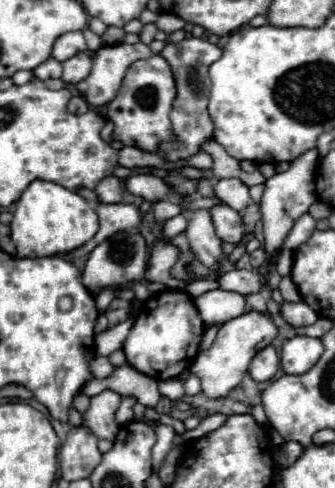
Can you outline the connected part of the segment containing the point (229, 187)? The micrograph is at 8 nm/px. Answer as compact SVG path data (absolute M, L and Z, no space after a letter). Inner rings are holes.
M238 178L218 180L216 186L214 186L214 192L216 192L216 196L218 196L224 204L228 204L230 208L234 208L234 210L238 210L238 212L242 212L242 210L248 206L248 202L250 202L250 190L248 190L248 186L246 186L242 180L238 180Z

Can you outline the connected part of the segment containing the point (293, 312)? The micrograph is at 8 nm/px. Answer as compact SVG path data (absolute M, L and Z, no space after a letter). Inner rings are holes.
M284 302L280 308L280 314L292 324L292 326L308 326L318 320L318 314L306 304L306 302Z

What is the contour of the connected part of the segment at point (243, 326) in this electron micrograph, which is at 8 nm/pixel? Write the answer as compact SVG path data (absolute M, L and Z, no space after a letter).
M254 310L252 312L244 312L242 316L228 320L218 330L218 336L216 336L214 344L208 350L204 350L202 354L196 356L196 360L190 366L190 372L200 378L202 392L208 398L226 396L232 388L236 388L240 384L240 380L248 372L248 366L250 366L252 358L256 356L256 352L260 352L262 348L270 346L276 336L278 336L278 328L272 322L270 314L254 312Z

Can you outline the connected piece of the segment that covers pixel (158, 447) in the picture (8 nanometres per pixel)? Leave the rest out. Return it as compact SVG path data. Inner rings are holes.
M154 426L156 428L156 436L158 436L158 440L156 440L156 444L154 444L154 448L152 448L152 460L154 460L154 470L158 472L158 468L162 466L162 460L164 460L164 456L166 456L166 452L172 448L172 444L174 444L174 436L176 436L176 432L170 428L170 426Z

